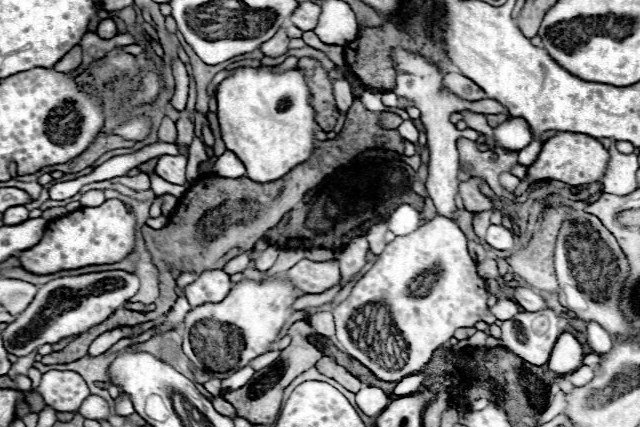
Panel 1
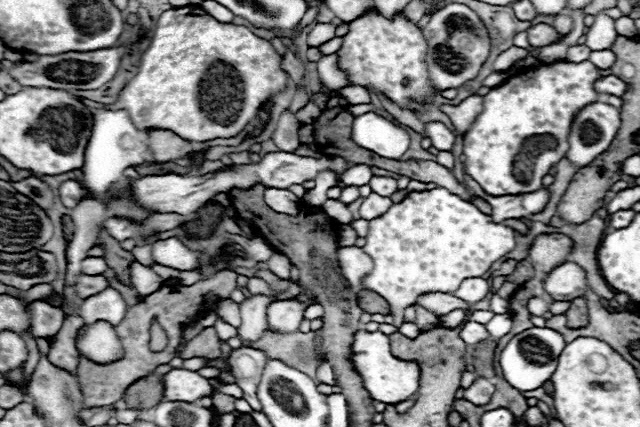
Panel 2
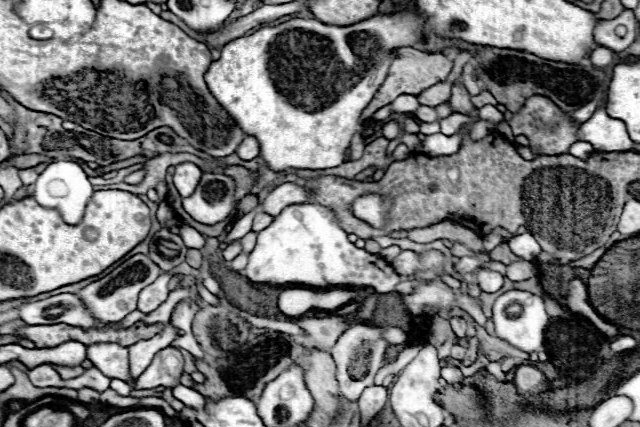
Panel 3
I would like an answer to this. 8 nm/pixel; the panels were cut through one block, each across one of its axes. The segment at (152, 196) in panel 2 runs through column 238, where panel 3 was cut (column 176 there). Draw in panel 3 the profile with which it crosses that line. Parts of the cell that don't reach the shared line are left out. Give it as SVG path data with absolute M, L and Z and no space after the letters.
M192 162L178 164L176 172L174 172L174 186L178 188L180 196L190 196L198 186L200 176L202 176L202 170L196 164L192 164Z

